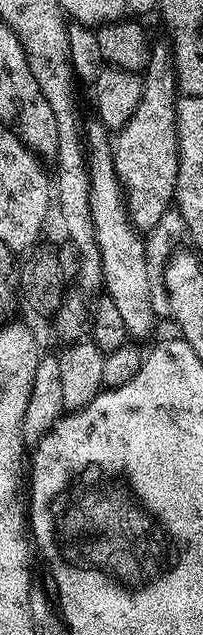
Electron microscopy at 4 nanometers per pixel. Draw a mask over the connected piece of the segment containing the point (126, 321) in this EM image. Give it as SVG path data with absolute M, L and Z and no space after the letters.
M93 122L87 128L87 163L89 165L89 181L91 182L91 222L95 226L95 242L101 251L101 265L103 266L103 292L115 302L119 315L123 318L123 326L127 326L130 337L134 341L142 342L153 332L159 320L159 313L153 309L151 302L151 282L147 278L147 258L145 257L145 240L136 228L129 223L129 212L125 209L125 199L121 191L121 183L115 174L113 161L113 146L106 129L100 123Z

